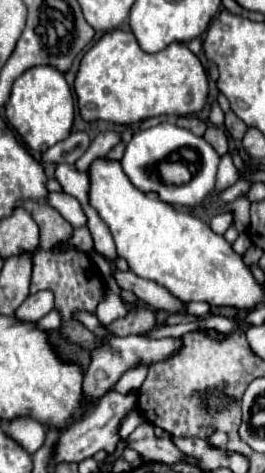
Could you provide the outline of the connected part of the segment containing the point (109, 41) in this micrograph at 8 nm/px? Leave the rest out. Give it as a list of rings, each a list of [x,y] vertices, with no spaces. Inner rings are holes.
[[[130,31],[104,33],[82,57],[74,91],[86,121],[102,119],[116,125],[140,123],[158,115],[198,113],[208,97],[208,77],[200,59],[182,43],[172,43],[160,53],[144,53]]]

